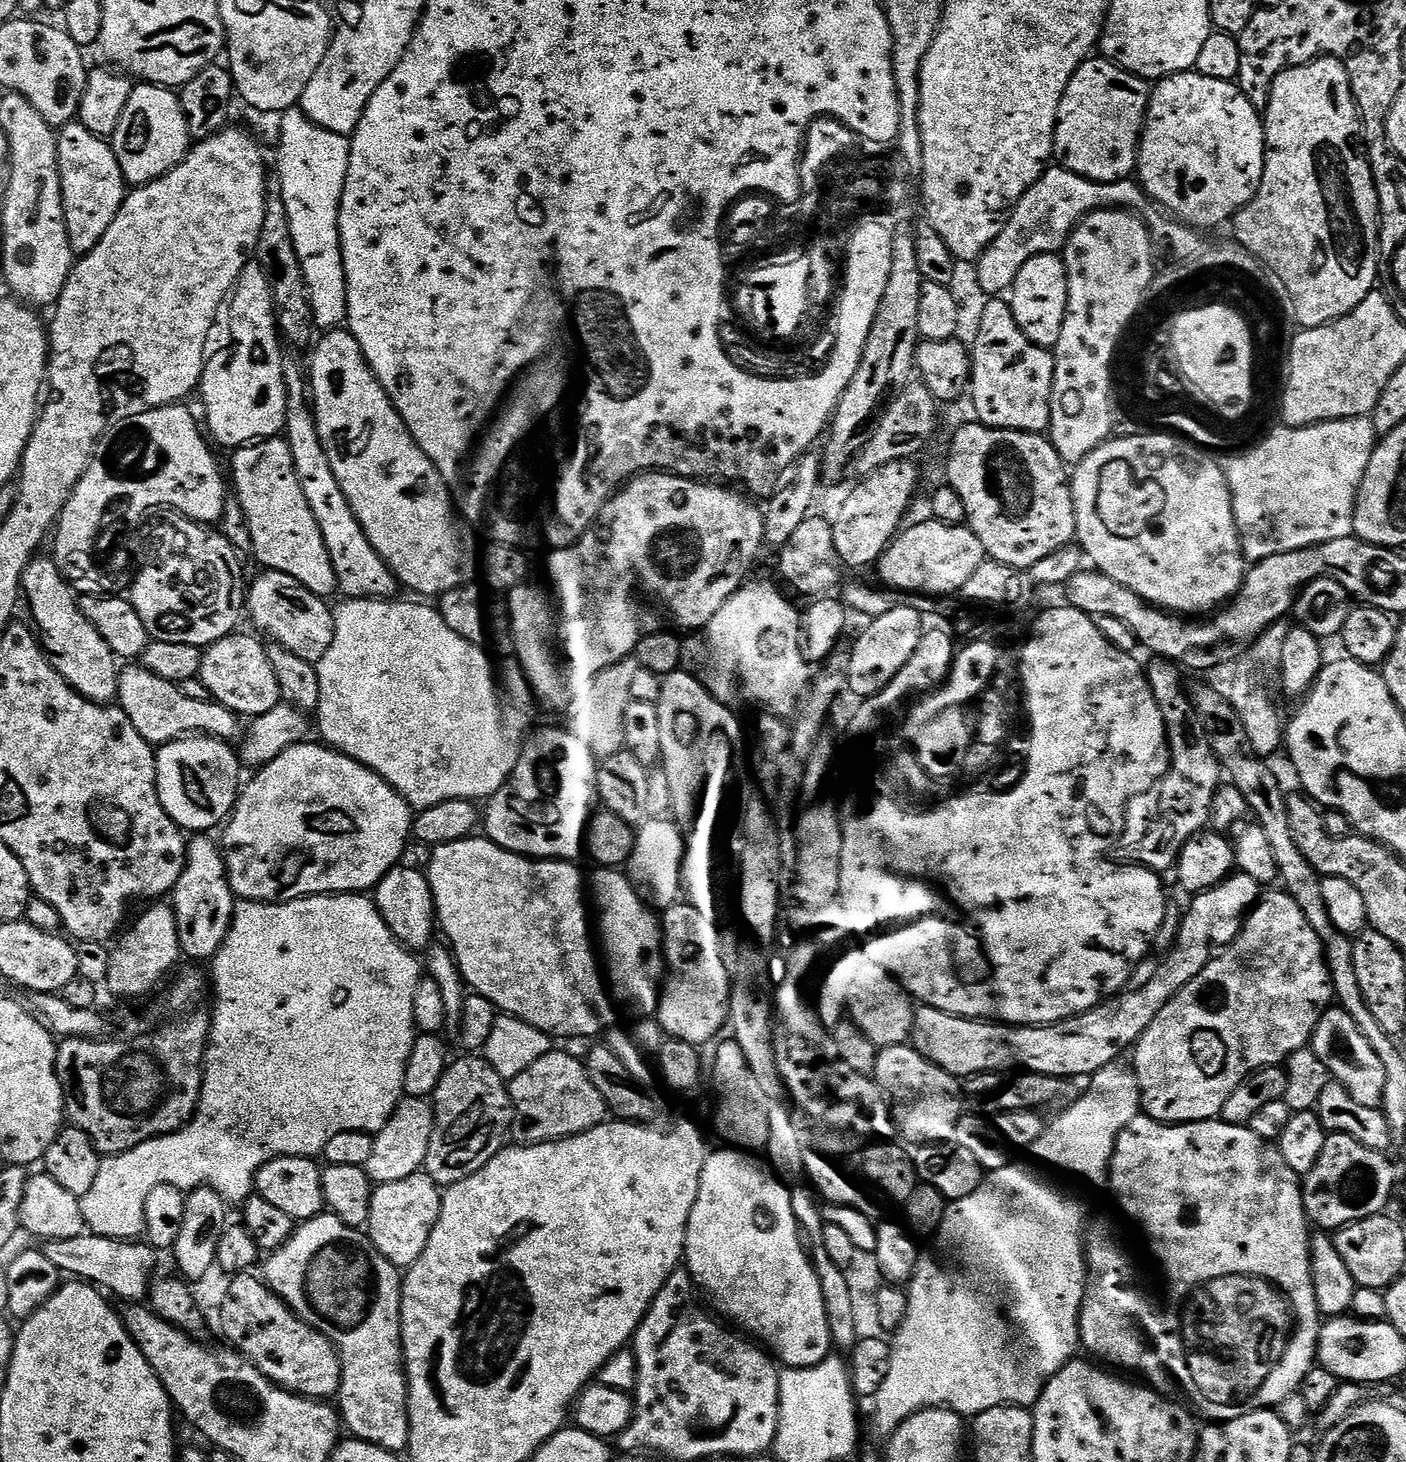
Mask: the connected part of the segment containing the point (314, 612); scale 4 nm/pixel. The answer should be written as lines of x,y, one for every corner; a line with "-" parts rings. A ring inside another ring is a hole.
267,570
259,574
261,576
248,588
248,616
252,619
253,626
257,628
255,631
265,632
272,644
281,644
286,651
298,658
309,662
320,660
332,641
332,614
329,605
324,605
327,603
321,597
306,591
297,580
286,574

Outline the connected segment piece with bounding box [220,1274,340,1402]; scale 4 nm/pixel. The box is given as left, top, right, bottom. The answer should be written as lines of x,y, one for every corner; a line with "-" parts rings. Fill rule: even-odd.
241,1274
227,1281
224,1301
220,1304
220,1328
229,1345
246,1357
266,1379
287,1392
327,1401
340,1390
340,1355
317,1328
312,1328
286,1306
256,1274

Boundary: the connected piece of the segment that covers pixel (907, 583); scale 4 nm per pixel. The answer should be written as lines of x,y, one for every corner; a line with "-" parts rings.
925,518
921,524
907,528
889,544
878,561
879,583
887,589
935,598
951,597
963,590
966,582
970,582
970,574
984,564
986,553
982,542
967,526

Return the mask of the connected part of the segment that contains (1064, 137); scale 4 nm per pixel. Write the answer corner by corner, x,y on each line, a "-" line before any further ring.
1085,60
1070,78
1058,106
1052,143
1055,163
1099,184
1129,179
1136,170
1149,95
1149,81
1140,76
1125,72
1110,60

